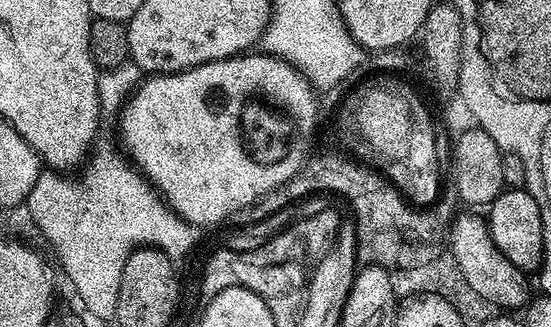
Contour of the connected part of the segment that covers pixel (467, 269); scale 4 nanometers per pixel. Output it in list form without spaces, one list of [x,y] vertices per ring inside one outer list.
[[[483,215],[460,216],[453,224],[451,221],[450,253],[456,260],[458,270],[462,270],[462,278],[466,278],[471,288],[482,294],[482,298],[486,298],[486,302],[490,302],[497,309],[516,310],[512,308],[520,307],[523,309],[529,303],[529,277],[515,268],[510,258],[506,258],[506,254],[498,250],[498,246],[494,246],[494,238]]]

